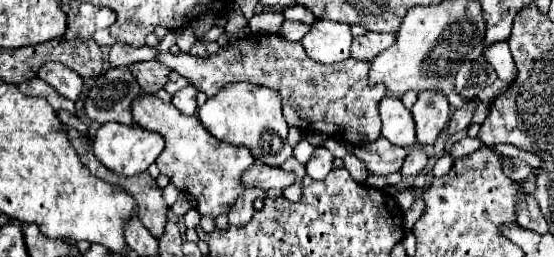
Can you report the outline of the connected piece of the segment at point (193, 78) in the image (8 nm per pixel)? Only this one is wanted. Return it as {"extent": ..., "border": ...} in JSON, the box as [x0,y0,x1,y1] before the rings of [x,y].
{"extent":[159,34,385,146],"border":[[[251,34],[249,38],[239,40],[233,48],[221,48],[217,54],[213,54],[209,58],[195,58],[191,54],[183,54],[183,52],[179,52],[179,54],[165,52],[165,54],[161,54],[159,62],[167,64],[171,70],[189,78],[189,82],[197,90],[203,90],[207,96],[217,94],[217,90],[229,82],[251,82],[251,84],[259,84],[259,86],[277,90],[283,100],[285,120],[293,128],[309,130],[309,132],[319,130],[321,134],[349,142],[353,146],[371,144],[381,136],[381,118],[379,118],[377,104],[385,96],[385,86],[381,86],[381,84],[369,86],[369,62],[365,62],[365,60],[347,58],[337,64],[321,64],[321,62],[311,60],[305,54],[305,48],[301,46],[301,42],[289,42],[281,34],[265,34],[265,36]]]}

